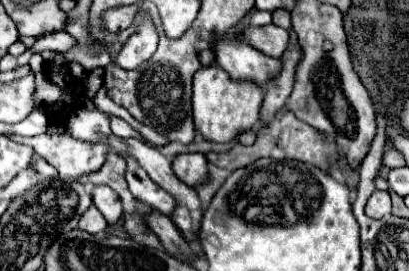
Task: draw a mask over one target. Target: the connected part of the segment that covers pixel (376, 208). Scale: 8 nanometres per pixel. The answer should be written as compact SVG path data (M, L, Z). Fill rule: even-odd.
M375 189L375 193L367 201L365 213L373 219L381 219L383 215L389 215L391 213L391 195L389 195L389 191Z

